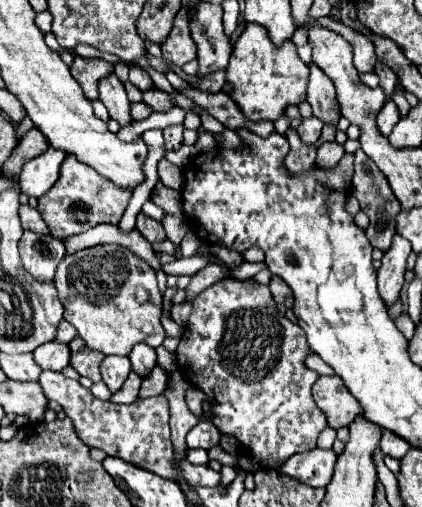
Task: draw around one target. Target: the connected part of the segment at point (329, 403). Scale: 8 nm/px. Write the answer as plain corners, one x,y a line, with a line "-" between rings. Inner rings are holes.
320,376
314,384
314,402
326,414
328,424
338,430
350,426
356,416
362,414
360,402
348,392
338,376

